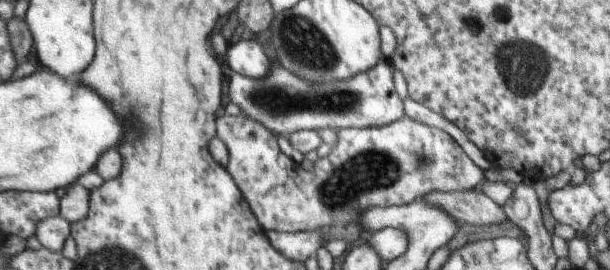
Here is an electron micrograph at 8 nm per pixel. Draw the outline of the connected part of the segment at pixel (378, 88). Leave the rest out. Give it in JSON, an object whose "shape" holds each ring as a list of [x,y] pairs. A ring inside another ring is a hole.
{"shape":[[[383,59],[367,71],[356,73],[350,78],[316,84],[301,74],[290,72],[276,60],[270,62],[269,71],[263,77],[250,78],[238,73],[232,74],[228,82],[228,98],[241,108],[242,114],[262,123],[278,137],[288,138],[293,132],[324,130],[324,128],[338,131],[349,128],[383,127],[400,120],[405,115],[403,100],[398,97],[394,87],[393,74],[393,66],[388,60]]]}

